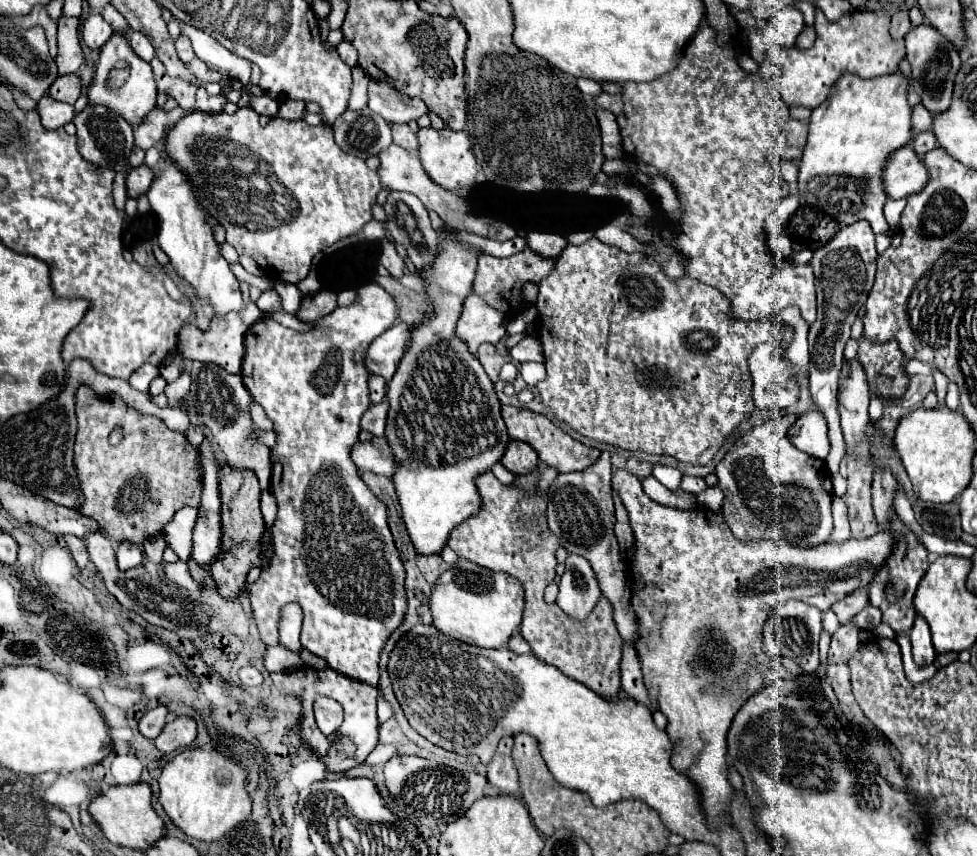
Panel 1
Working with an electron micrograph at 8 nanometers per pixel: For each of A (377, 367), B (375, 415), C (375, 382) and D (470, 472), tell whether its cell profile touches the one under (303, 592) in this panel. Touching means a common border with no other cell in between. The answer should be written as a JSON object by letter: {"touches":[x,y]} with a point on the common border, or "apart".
{"A":{"touches":[370,344]},"B":{"touches":[362,415]},"C":{"touches":[369,389]},"D":{"touches":[393,455]}}

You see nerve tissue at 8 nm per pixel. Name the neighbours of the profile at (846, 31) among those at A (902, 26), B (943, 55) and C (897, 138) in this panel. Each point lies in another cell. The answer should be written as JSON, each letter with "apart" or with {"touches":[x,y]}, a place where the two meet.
{"A":{"touches":[890,33]},"B":{"touches":[905,47]},"C":{"touches":[854,74]}}

